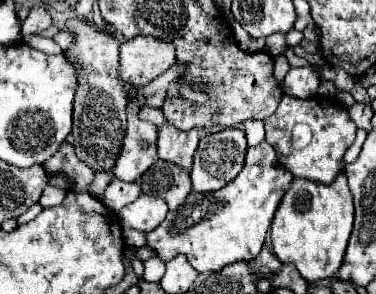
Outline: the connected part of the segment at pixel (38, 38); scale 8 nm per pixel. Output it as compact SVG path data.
M41 35L23 36L22 41L47 54L58 55L63 52L59 45L57 45L51 38L42 37Z

